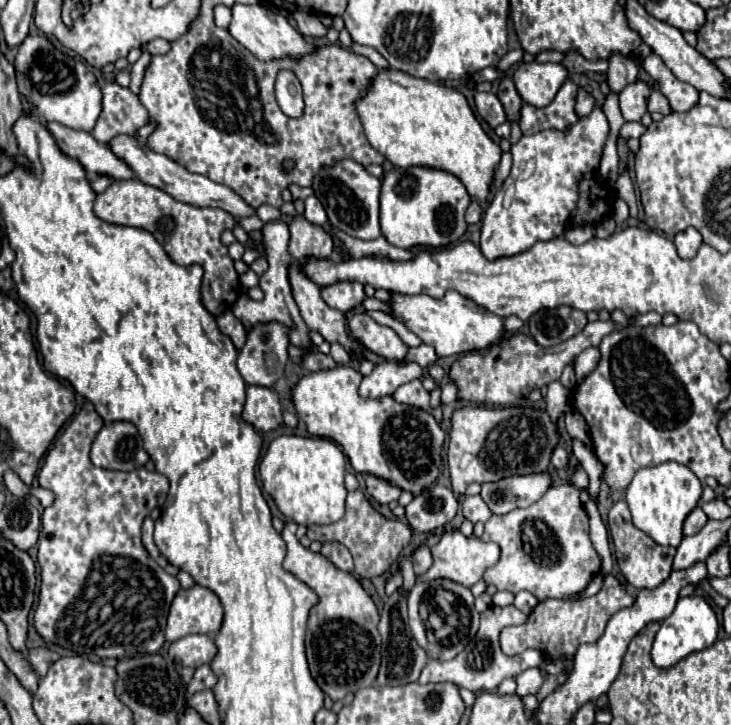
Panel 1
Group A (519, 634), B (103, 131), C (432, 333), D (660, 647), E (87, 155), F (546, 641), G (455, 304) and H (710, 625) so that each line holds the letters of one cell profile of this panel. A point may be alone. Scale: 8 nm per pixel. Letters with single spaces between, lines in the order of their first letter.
A F
B
C G
D H
E

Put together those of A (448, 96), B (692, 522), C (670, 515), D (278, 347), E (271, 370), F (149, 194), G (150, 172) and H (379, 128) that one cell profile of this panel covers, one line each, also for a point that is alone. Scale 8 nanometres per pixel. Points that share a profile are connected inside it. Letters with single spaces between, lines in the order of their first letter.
A H
B
C
D E
F
G

